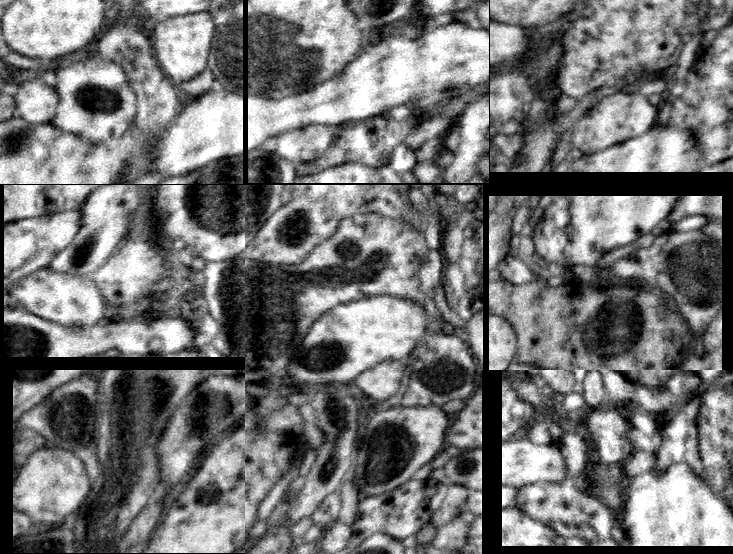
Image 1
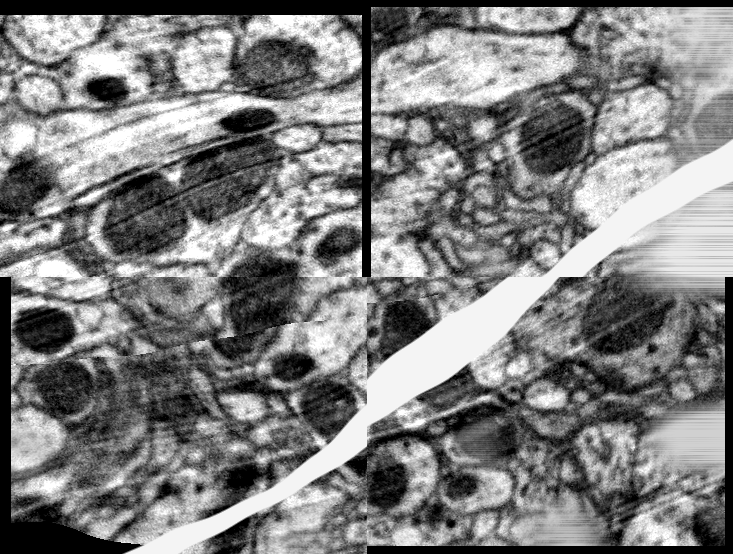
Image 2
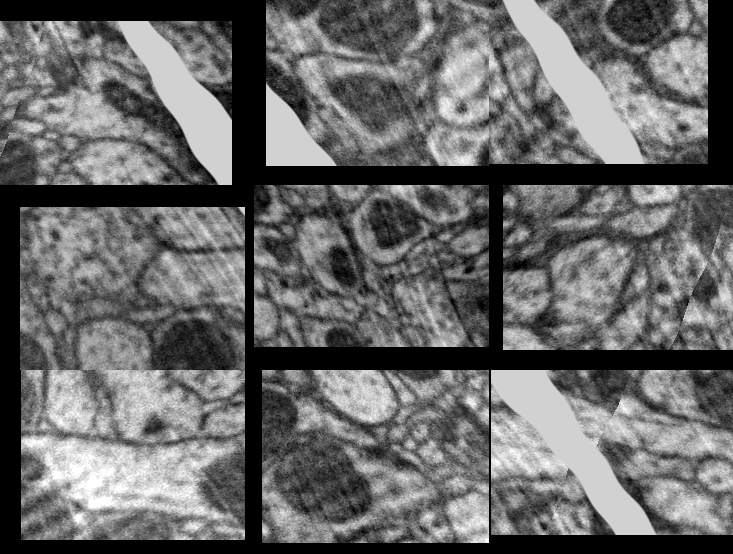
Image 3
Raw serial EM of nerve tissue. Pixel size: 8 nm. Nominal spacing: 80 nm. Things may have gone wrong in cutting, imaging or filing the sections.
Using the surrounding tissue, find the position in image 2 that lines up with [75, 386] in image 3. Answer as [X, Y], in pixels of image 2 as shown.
[203, 53]

